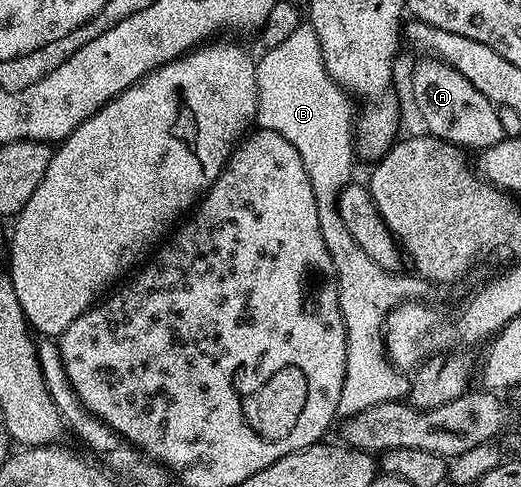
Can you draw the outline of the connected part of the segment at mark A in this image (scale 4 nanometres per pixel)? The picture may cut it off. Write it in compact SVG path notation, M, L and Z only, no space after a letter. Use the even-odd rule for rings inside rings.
M431 58L417 61L412 68L412 100L421 122L428 127L425 128L427 135L457 144L465 150L490 148L505 137L497 107L489 102L486 94L474 90L474 85L449 64Z

